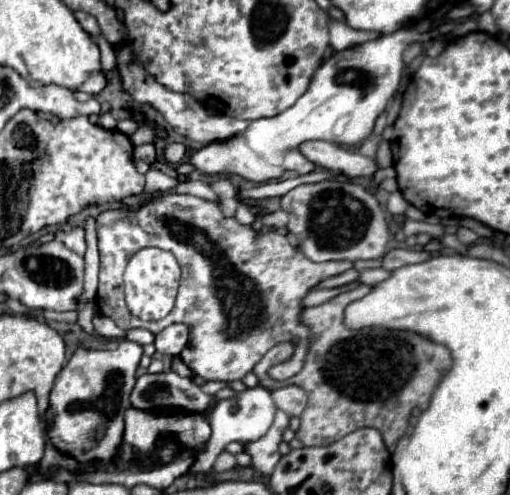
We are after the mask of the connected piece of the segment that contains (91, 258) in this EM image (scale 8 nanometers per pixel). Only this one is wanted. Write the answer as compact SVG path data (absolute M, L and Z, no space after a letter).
M95 219L85 221L85 233L87 233L87 253L85 253L85 295L81 297L81 303L91 299L97 291L97 275L99 275L99 251L97 251L97 233L95 233Z

